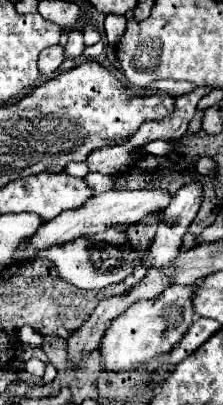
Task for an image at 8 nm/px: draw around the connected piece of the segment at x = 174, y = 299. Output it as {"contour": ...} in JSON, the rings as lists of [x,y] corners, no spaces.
{"contour":[[[172,285],[164,289],[156,299],[136,301],[122,315],[112,319],[98,347],[98,353],[102,357],[102,367],[114,373],[134,371],[134,367],[142,365],[144,361],[168,353],[182,339],[182,335],[194,321],[194,309],[190,301],[192,293],[194,293],[192,287]]]}

